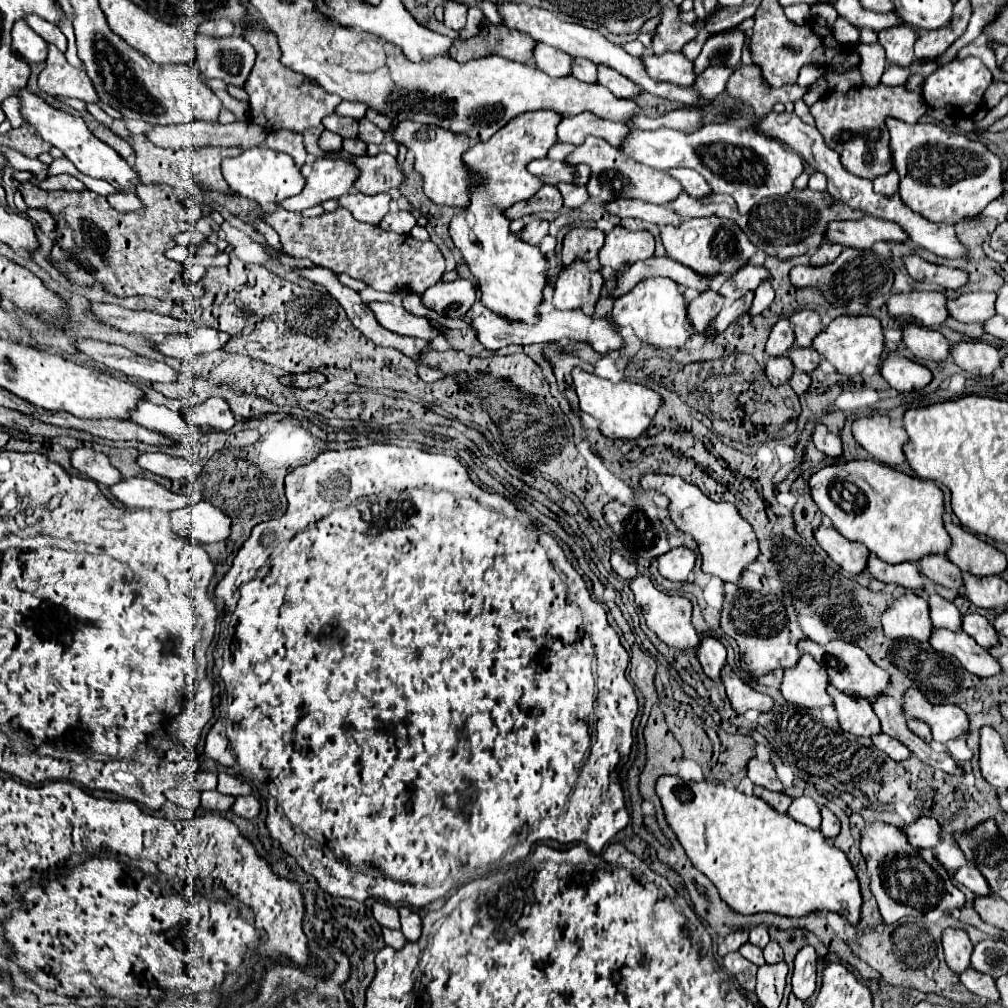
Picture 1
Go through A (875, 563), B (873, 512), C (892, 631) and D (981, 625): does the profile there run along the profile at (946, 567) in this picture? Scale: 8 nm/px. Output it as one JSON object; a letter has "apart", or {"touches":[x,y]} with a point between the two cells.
{"A":{"touches":[920,571]},"B":{"touches":[929,554]},"C":"apart","D":"apart"}

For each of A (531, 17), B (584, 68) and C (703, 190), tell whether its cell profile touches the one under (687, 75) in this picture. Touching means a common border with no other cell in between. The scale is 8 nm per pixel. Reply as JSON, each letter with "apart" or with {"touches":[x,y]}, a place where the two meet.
{"A":{"touches":[662,80]},"B":"apart","C":"apart"}

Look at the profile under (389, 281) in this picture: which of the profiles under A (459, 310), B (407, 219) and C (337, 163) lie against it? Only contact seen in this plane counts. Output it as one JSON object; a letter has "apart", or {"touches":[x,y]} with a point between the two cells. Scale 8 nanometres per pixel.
{"A":{"touches":[430,287]},"B":{"touches":[392,230]},"C":{"touches":[289,210]}}

